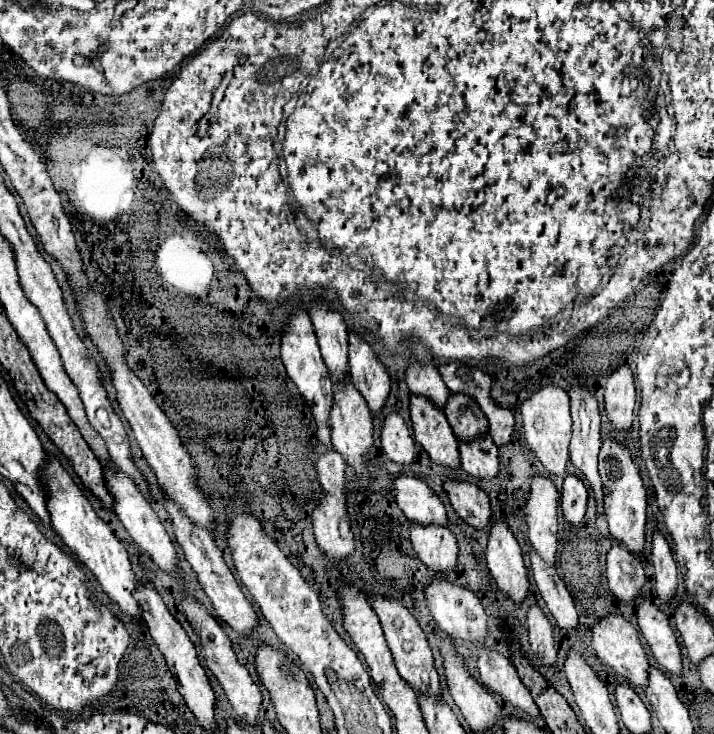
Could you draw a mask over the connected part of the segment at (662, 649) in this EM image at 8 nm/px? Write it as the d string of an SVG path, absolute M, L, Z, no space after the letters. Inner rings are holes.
M650 600L638 606L636 616L638 616L638 628L644 634L644 640L650 646L656 664L666 672L680 676L682 654L680 654L680 646L676 642L674 630L668 624L668 618Z

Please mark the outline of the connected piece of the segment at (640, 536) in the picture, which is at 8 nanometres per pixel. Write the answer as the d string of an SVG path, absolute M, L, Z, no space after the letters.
M606 438L598 456L598 470L604 482L604 510L610 534L624 542L624 546L634 554L634 558L642 558L642 550L646 544L646 490L642 478L630 458L630 452L616 442L614 438Z

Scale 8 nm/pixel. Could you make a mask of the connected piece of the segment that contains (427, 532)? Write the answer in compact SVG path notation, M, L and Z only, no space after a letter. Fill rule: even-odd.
M412 524L410 528L412 548L428 570L448 576L456 572L458 564L458 542L450 528L428 528Z

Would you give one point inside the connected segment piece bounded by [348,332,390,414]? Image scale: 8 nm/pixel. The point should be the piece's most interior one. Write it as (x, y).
(369, 376)

